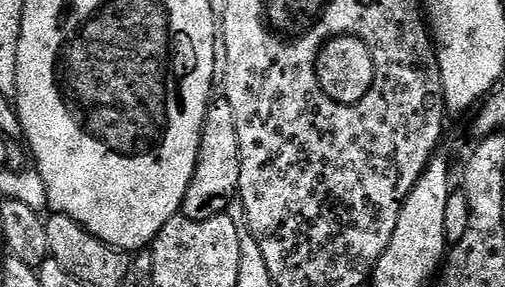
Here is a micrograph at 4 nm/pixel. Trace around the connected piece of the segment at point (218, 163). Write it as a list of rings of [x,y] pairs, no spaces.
[[[222,96],[207,105],[203,135],[199,145],[199,159],[185,192],[182,217],[189,220],[209,220],[218,214],[226,214],[227,205],[237,197],[241,180],[241,148],[237,140],[237,120],[233,116],[233,104]]]

